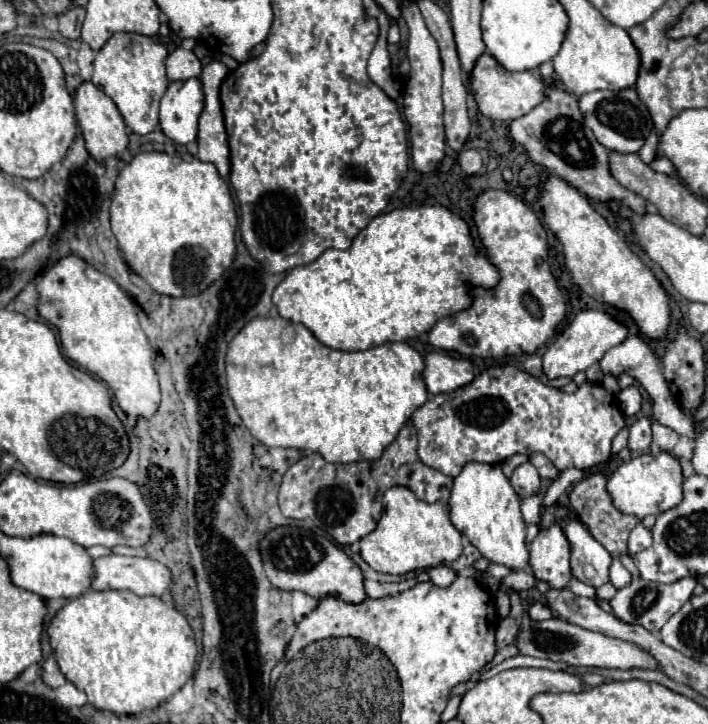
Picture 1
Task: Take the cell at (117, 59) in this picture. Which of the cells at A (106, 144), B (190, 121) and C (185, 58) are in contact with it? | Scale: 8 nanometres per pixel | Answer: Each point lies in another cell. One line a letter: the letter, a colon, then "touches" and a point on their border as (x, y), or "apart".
A: touches (113, 103)
B: touches (159, 104)
C: touches (165, 66)

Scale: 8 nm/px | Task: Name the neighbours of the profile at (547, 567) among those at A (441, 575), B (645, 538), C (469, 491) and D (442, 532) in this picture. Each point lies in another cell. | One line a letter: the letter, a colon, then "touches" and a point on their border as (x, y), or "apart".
A: apart
B: apart
C: touches (528, 555)
D: apart

